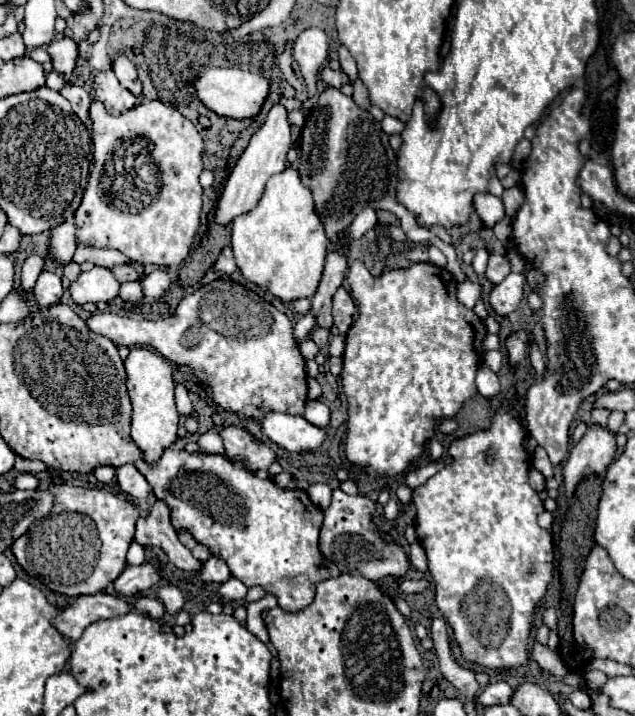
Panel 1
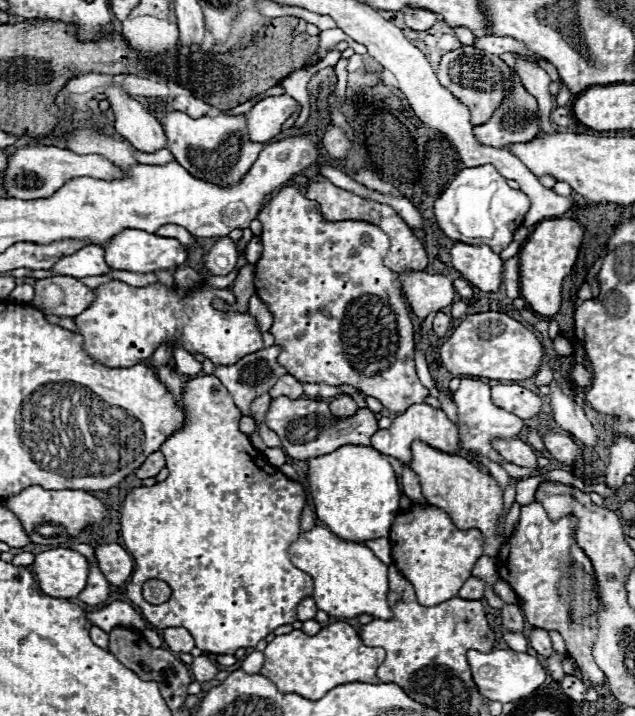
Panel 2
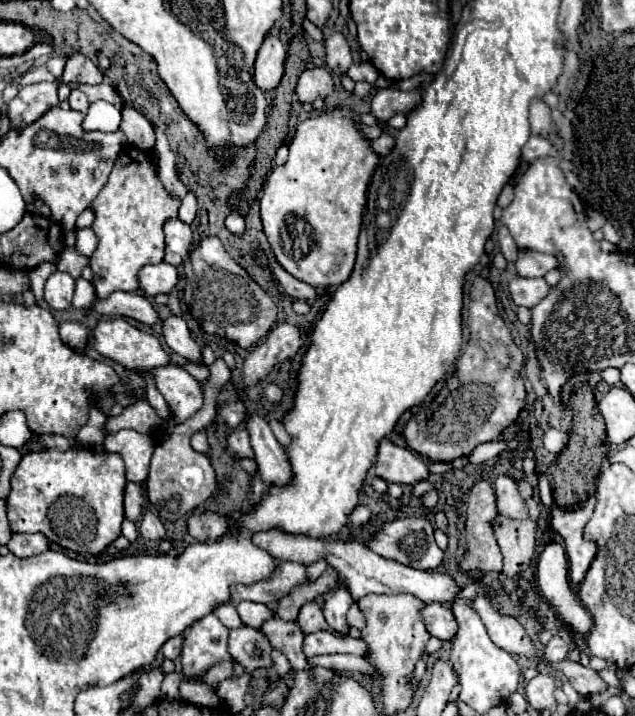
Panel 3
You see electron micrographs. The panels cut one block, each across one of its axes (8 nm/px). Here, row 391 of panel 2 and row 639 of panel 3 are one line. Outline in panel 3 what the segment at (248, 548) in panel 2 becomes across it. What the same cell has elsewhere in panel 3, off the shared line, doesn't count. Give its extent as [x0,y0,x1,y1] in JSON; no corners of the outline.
[182,612,230,678]

